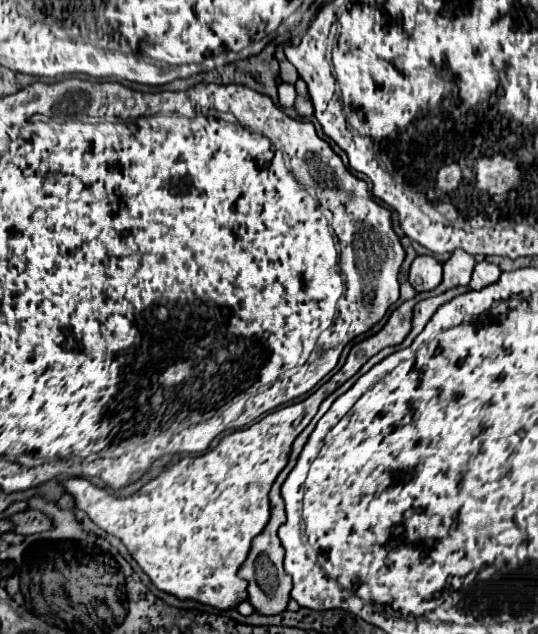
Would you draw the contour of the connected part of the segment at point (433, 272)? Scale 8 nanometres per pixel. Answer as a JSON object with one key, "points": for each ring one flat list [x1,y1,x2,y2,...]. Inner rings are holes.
{"points":[[418,256,410,268,410,284,416,292,434,290,442,282,442,264,432,256]]}

